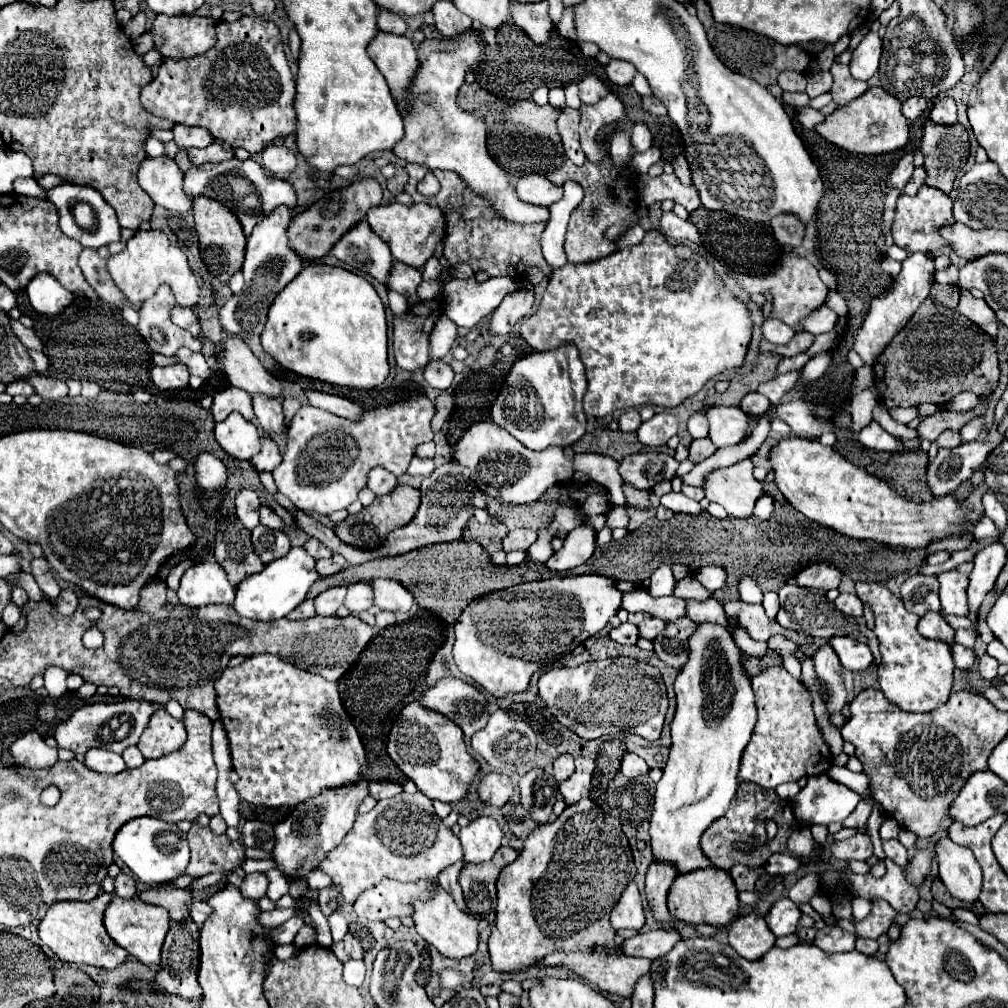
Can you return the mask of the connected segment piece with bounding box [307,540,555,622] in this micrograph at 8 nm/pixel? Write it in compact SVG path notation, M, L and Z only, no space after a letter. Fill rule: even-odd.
M455 540L455 542L445 542L445 544L433 544L427 548L419 548L415 552L403 554L403 556L393 556L393 558L377 558L359 566L349 566L343 572L329 576L329 578L319 578L313 586L307 598L315 598L317 594L325 592L327 588L333 586L349 586L355 582L365 582L365 580L375 580L375 578L393 578L401 582L419 602L423 610L429 610L437 614L439 618L447 616L447 622L457 622L457 614L461 614L469 602L475 598L503 590L507 586L515 586L519 582L535 582L535 580L545 580L555 576L545 564L537 562L525 562L519 566L495 566L491 564L491 556L485 552L483 546L479 546L473 540Z

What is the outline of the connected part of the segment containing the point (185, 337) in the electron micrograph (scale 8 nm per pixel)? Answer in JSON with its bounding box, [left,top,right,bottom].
[139,284,201,356]

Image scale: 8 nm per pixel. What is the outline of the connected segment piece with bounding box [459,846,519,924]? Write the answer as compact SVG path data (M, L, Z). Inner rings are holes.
M501 846L489 862L463 866L463 870L459 874L459 884L463 888L467 912L471 916L493 924L495 906L497 906L497 890L495 890L497 876L507 864L515 862L517 856L519 856L519 852L515 848Z

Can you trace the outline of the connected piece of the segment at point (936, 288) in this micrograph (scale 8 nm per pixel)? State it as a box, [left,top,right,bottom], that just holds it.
[873,284,999,408]

